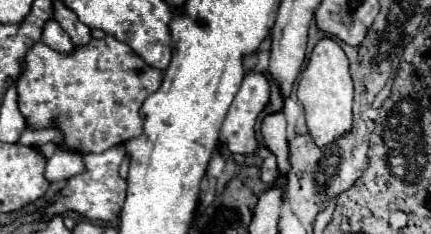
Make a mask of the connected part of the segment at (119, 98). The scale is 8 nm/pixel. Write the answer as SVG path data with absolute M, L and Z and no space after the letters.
M106 35L104 39L92 39L88 45L76 47L70 55L52 51L44 43L36 43L26 53L26 59L24 75L18 79L18 103L30 129L58 125L66 135L64 147L78 153L102 153L118 143L126 143L128 139L142 135L140 107L144 99L160 87L162 71L144 63L126 43Z

